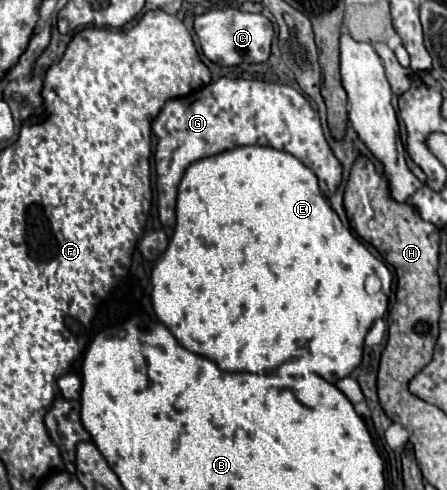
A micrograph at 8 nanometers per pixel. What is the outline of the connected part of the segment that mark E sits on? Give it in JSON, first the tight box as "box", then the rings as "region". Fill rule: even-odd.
{"box":[152,146,392,382],"region":[[[238,146],[216,156],[202,158],[188,166],[178,186],[176,200],[176,228],[172,240],[156,262],[152,270],[152,306],[158,320],[176,336],[176,340],[190,352],[204,356],[220,366],[226,372],[256,372],[256,374],[276,374],[276,376],[306,376],[308,372],[322,376],[328,382],[338,382],[348,376],[362,360],[362,346],[368,328],[374,320],[382,318],[388,310],[388,294],[392,284],[392,274],[384,262],[374,258],[360,242],[352,236],[348,228],[340,222],[338,214],[332,210],[324,194],[320,192],[316,174],[306,168],[298,158],[288,152],[270,148],[270,146]],[[374,272],[382,280],[382,290],[374,296],[368,296],[364,290],[366,276]]]}

